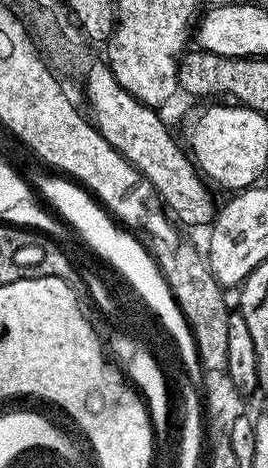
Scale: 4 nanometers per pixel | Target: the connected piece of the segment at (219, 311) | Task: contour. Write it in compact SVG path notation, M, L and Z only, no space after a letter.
M165 214L153 227L146 231L146 237L153 251L158 267L170 283L173 297L182 311L182 317L191 328L191 338L197 348L198 361L205 370L225 371L228 349L229 309L223 301L222 285L210 274L206 259L171 224Z

